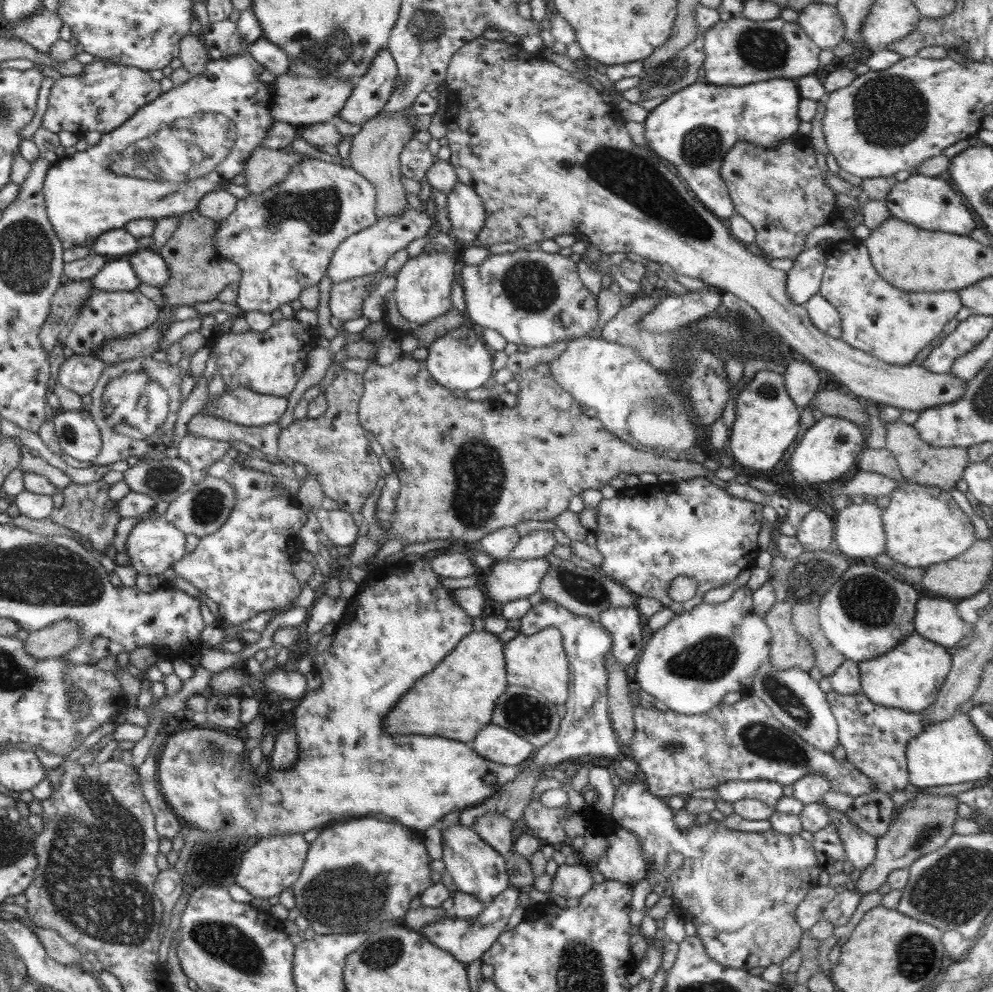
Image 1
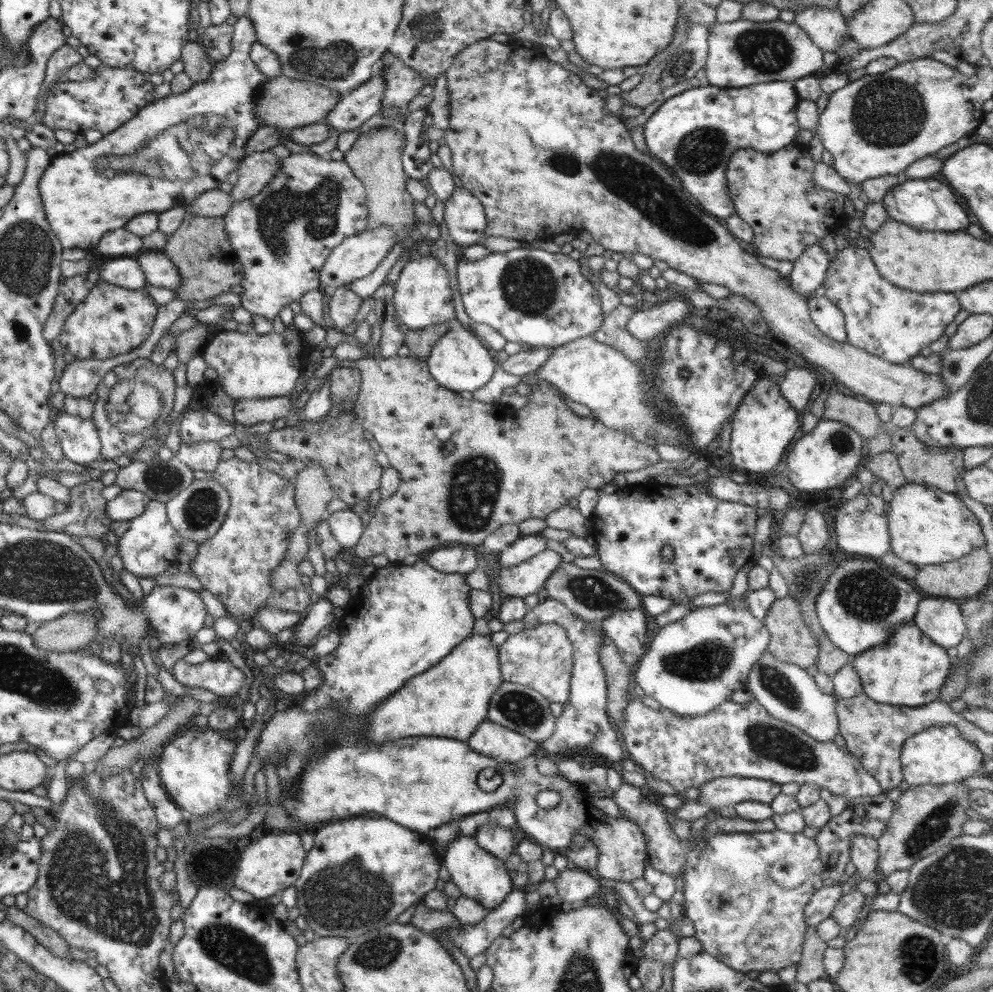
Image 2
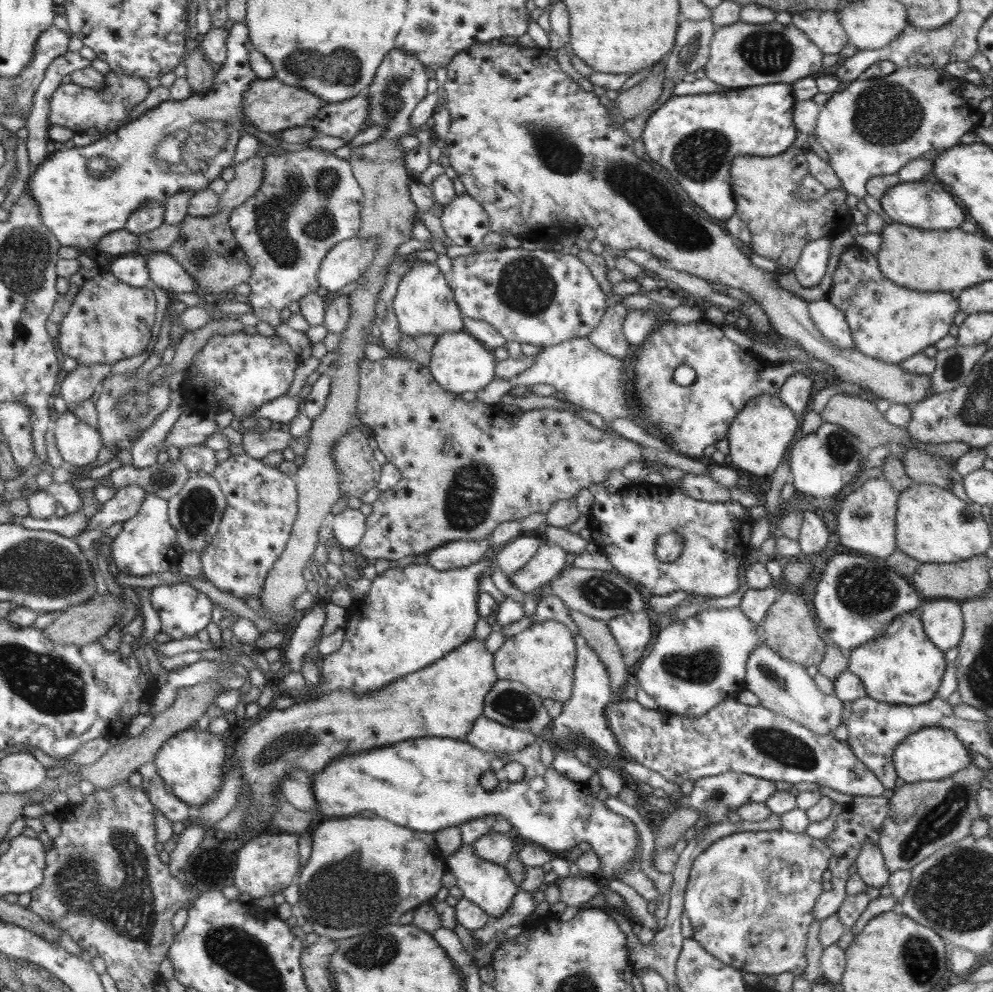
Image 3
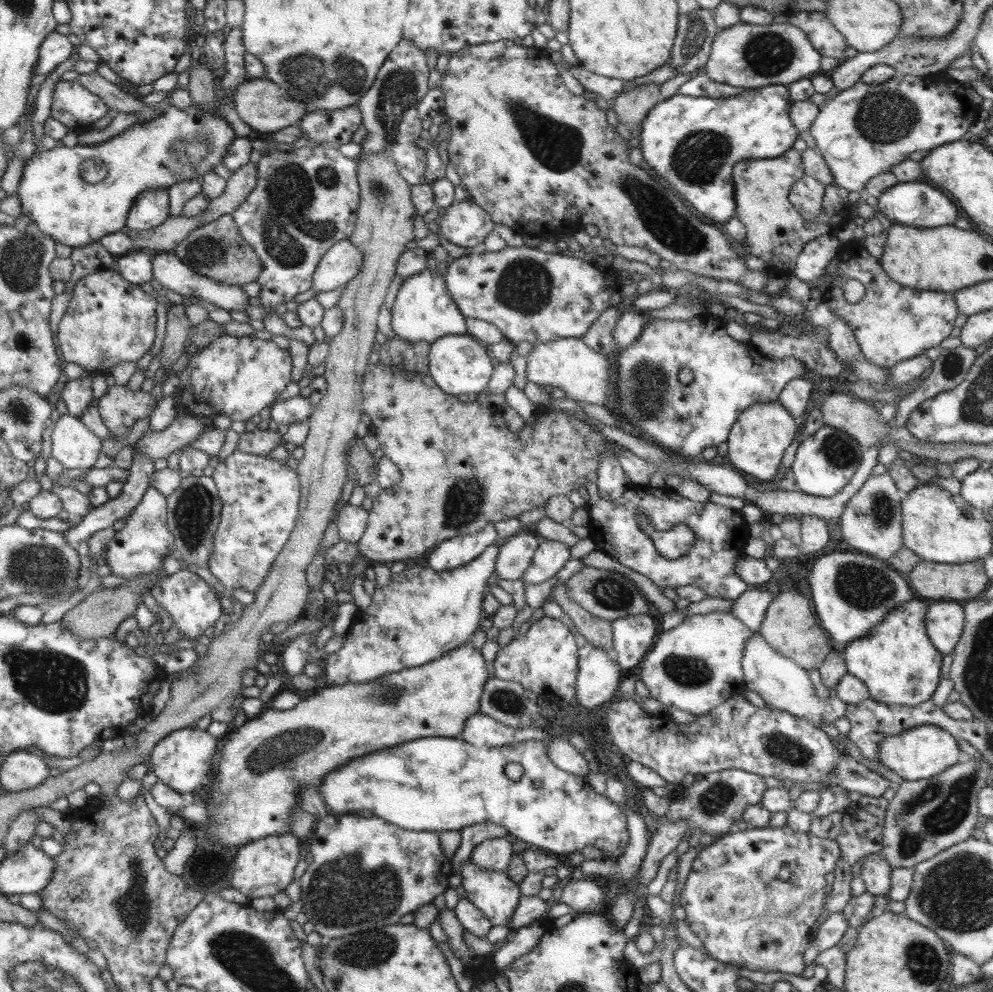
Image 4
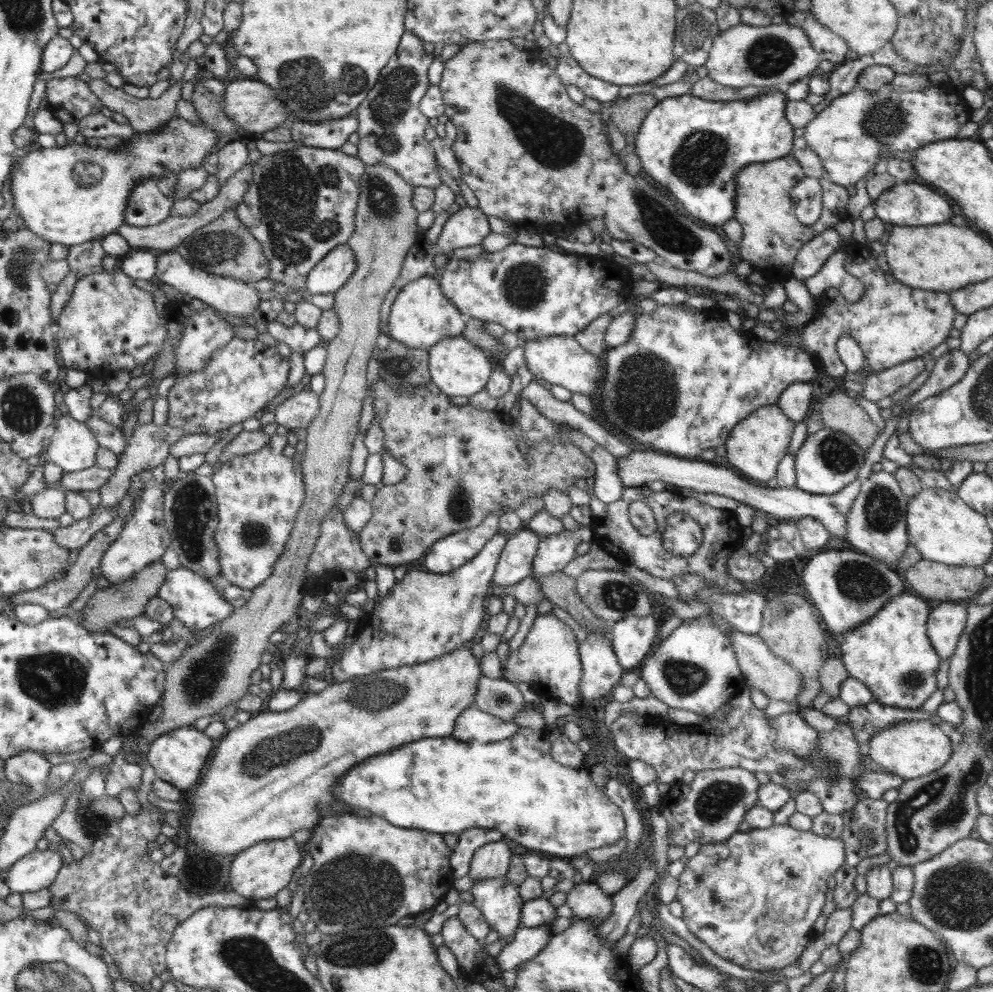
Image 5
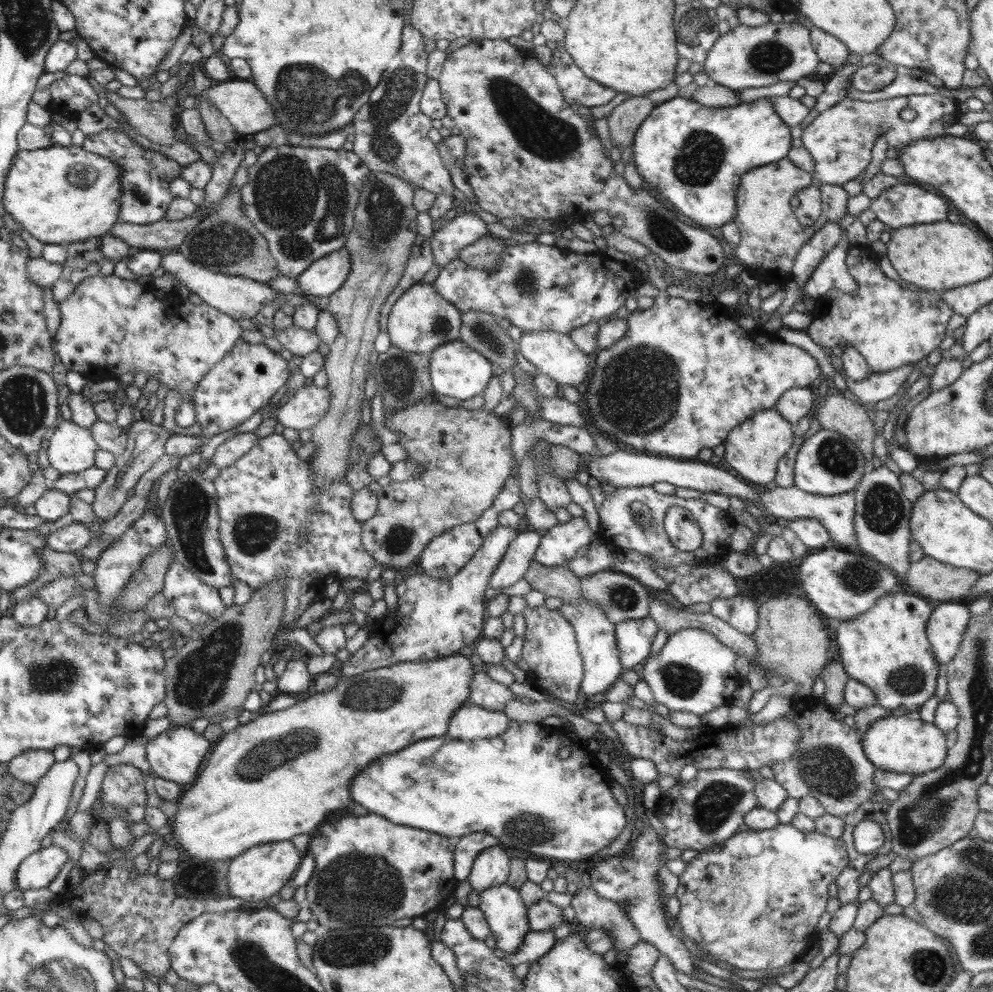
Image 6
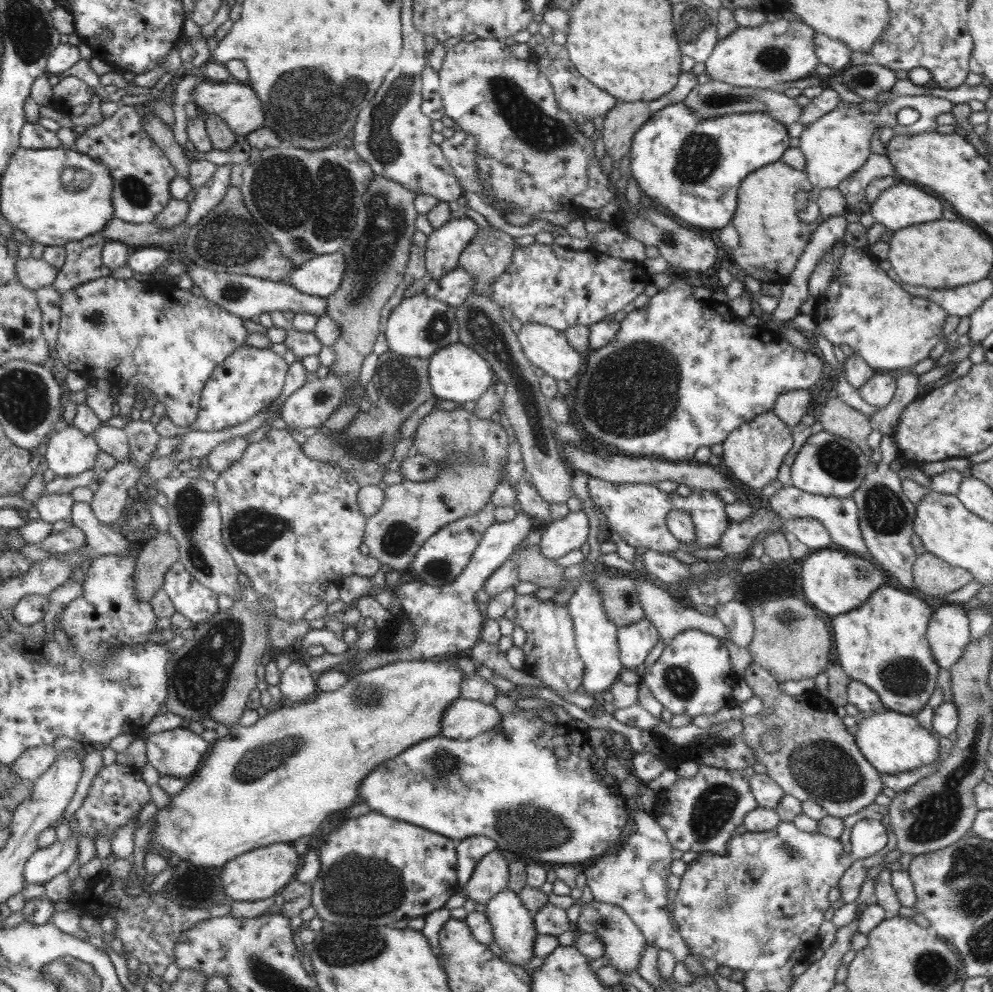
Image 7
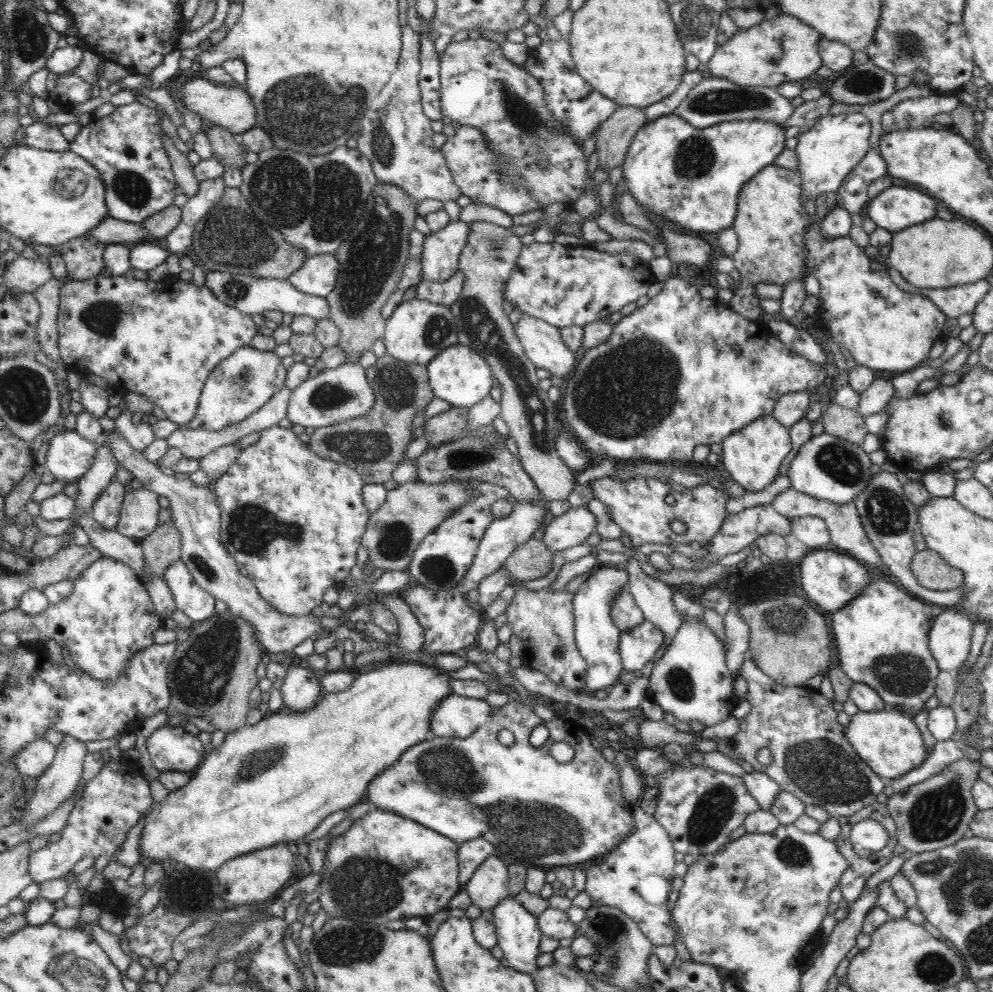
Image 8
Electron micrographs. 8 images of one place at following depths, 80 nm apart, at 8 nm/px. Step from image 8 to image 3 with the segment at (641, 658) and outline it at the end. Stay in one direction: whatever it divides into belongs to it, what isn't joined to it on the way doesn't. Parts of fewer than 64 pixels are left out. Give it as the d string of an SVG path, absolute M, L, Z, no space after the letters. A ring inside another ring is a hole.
M644 610L625 612L608 620L607 624L623 654L623 661L634 669L652 636L648 614Z

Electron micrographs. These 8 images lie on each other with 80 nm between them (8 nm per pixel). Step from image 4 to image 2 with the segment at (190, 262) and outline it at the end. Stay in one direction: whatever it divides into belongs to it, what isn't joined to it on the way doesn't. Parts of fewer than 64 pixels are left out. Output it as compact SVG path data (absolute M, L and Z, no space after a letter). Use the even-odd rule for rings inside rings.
M186 212L181 225L167 238L163 252L177 268L181 278L181 287L175 291L175 298L182 302L210 300L230 291L231 286L243 284L245 269L239 258L231 250L231 244L225 225L226 216L205 217Z

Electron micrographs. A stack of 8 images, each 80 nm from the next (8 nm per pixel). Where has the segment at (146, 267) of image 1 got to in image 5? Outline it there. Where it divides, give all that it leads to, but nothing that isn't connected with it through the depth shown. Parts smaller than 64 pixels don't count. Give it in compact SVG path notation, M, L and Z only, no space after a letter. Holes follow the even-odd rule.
M175 250L171 252L157 253L157 269L155 272L160 282L170 284L183 295L188 294L192 298L201 300L212 308L231 314L232 316L250 316L259 307L260 292L256 291L252 283L236 280L231 276L212 274L197 266L186 262Z

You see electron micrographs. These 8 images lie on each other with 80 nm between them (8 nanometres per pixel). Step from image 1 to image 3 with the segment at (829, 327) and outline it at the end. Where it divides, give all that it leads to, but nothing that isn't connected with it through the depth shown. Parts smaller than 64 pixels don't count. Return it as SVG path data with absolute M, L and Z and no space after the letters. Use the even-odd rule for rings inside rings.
M827 298L808 302L808 310L816 328L828 341L832 341L836 348L856 350L852 331L846 322L844 313Z

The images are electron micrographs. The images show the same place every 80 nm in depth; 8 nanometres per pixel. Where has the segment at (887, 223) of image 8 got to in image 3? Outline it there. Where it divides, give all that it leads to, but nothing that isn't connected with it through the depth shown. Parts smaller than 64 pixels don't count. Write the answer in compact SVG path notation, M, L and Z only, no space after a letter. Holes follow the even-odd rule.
M922 179L905 182L889 188L879 200L882 210L897 223L922 228L927 231L948 230L958 228L964 222L964 212L954 197L938 183L926 182Z

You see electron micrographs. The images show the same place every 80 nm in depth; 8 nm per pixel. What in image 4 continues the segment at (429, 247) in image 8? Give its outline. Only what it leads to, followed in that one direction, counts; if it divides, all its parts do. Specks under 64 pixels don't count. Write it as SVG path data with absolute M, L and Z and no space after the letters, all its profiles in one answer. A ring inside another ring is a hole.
M468 198L454 201L439 222L439 232L452 244L472 249L494 232L490 215Z

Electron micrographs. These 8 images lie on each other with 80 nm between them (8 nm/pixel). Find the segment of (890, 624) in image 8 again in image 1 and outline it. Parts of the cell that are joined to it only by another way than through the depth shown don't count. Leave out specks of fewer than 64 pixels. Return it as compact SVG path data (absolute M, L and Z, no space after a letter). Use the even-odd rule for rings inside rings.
M912 631L898 646L896 646L896 648L893 648L890 652L881 654L880 656L875 656L870 660L865 660L864 662L858 664L859 677L862 687L861 692L864 693L872 702L881 704L882 706L886 706L888 708L901 708L906 712L922 712L923 710L927 710L927 708L937 699L940 687L944 684L947 674L951 669L951 655L946 651L946 649L947 647L937 645L934 641L920 636L920 634L918 634L916 631Z

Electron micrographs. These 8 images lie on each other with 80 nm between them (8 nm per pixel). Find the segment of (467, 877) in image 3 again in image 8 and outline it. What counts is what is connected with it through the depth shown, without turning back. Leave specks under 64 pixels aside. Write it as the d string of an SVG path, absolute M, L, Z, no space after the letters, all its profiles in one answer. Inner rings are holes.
M511 896L504 898L500 904L494 905L491 909L497 944L504 952L506 962L514 970L532 976L538 970L537 957L541 954L539 944L543 936L542 931L538 928L537 918Z

